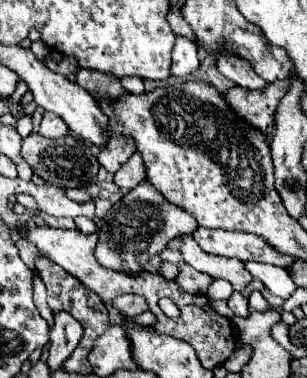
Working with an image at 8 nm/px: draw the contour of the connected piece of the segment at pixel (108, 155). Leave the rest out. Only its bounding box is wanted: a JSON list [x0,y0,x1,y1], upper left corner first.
[98,135,136,173]

